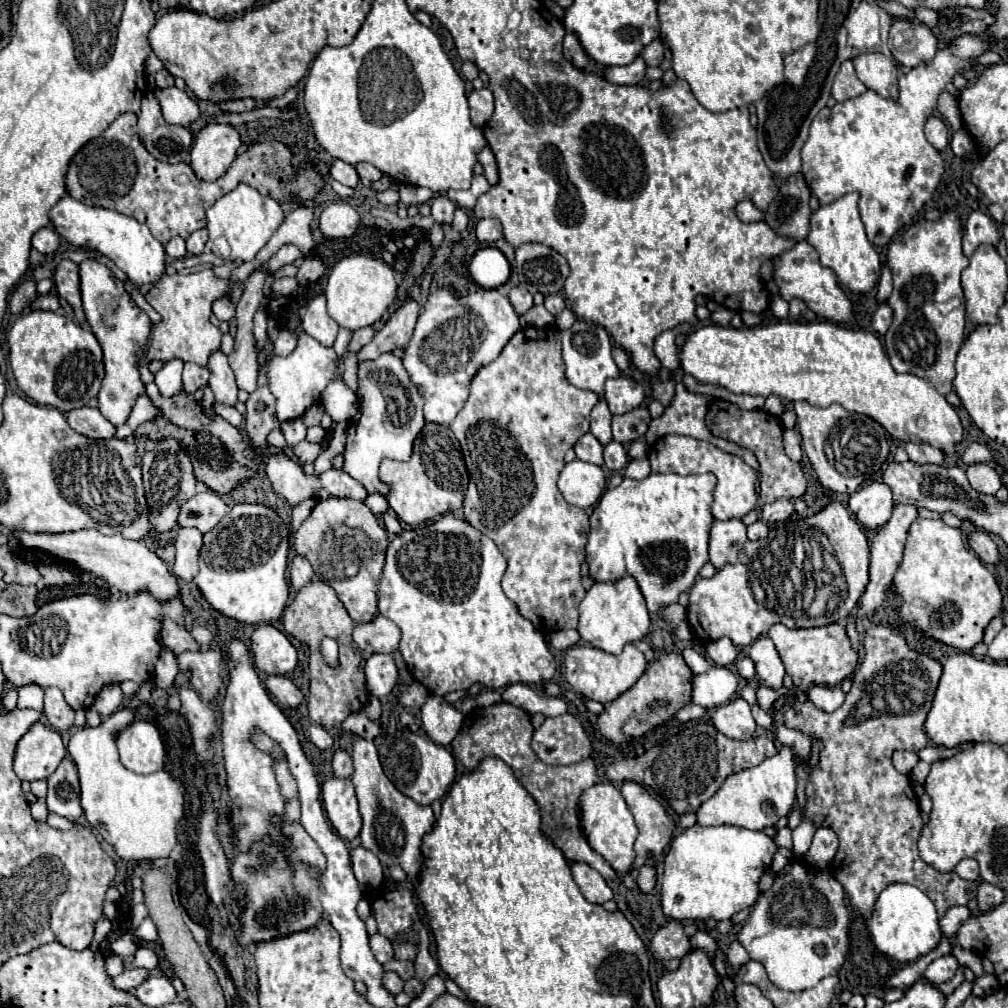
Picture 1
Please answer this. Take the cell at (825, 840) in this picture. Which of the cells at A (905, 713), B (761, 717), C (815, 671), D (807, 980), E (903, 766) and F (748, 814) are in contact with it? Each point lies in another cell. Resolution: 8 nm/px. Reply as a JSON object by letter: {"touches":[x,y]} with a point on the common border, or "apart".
{"A":{"touches":[837,839]},"B":"apart","C":"apart","D":{"touches":[813,866]},"E":"apart","F":"apart"}

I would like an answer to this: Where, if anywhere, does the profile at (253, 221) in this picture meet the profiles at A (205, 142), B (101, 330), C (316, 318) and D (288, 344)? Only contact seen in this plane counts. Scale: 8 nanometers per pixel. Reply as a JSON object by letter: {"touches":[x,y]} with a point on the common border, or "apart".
{"A":"apart","B":"apart","C":"apart","D":"apart"}

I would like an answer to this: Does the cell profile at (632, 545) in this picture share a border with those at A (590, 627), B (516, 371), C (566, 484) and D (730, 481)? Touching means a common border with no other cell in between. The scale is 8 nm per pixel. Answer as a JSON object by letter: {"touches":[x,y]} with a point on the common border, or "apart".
{"A":{"touches":[638,588]},"B":{"touches":[588,536]},"C":{"touches":[599,498]},"D":{"touches":[696,473]}}

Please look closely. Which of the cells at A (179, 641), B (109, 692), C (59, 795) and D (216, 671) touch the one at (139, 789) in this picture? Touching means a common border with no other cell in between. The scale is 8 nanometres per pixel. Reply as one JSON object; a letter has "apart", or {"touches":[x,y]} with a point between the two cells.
{"A":"apart","B":{"touches":[117,709]},"C":{"touches":[79,782]},"D":"apart"}

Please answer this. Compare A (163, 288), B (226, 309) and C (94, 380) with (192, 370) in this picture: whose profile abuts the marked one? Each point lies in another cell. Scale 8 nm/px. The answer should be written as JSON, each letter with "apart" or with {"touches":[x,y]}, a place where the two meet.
{"A":{"touches":[195,363]},"B":"apart","C":"apart"}

